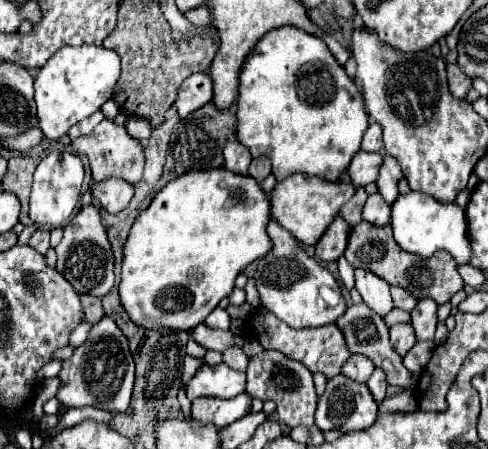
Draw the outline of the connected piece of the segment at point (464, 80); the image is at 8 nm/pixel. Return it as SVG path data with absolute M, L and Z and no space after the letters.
M447 63L447 81L449 81L449 93L453 97L465 97L465 93L471 89L471 79L459 69L459 65Z

